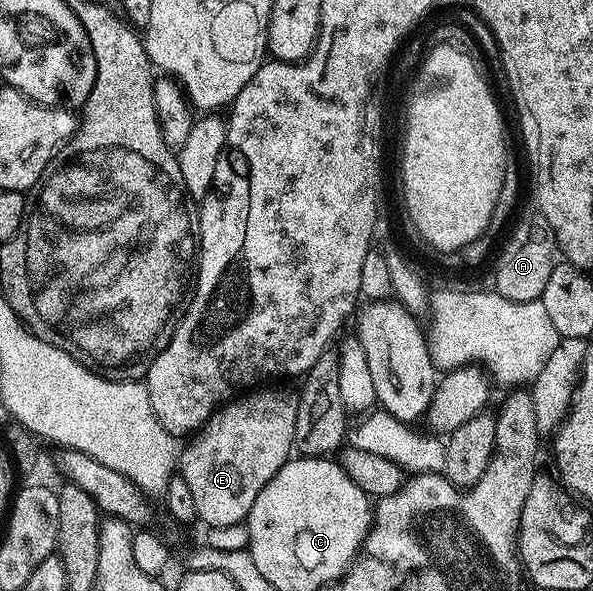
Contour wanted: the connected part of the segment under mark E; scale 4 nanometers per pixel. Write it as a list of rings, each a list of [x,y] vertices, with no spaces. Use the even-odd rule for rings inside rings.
[[[263,389],[248,390],[217,407],[178,456],[178,474],[185,477],[193,493],[198,522],[207,527],[244,522],[257,493],[292,458],[299,400],[287,391],[259,390]]]

